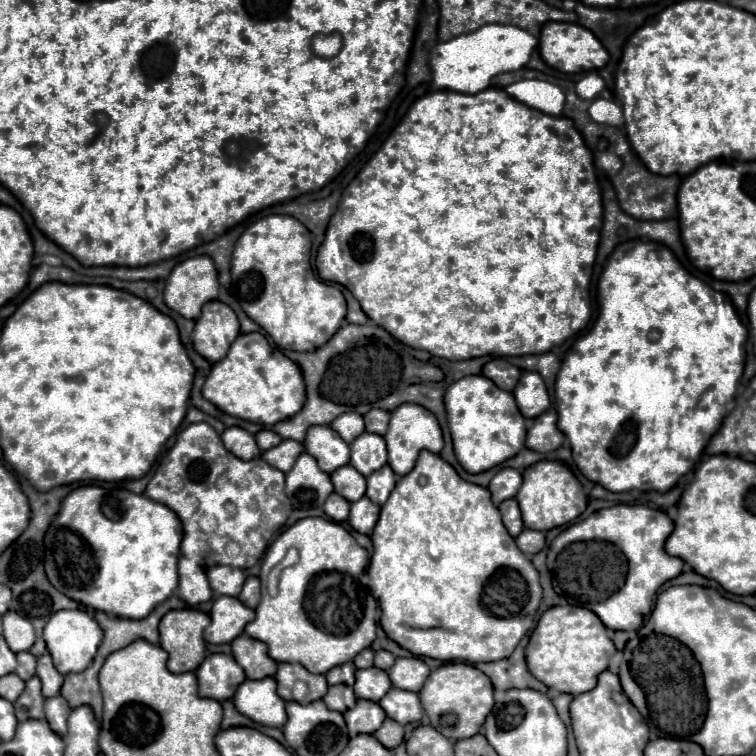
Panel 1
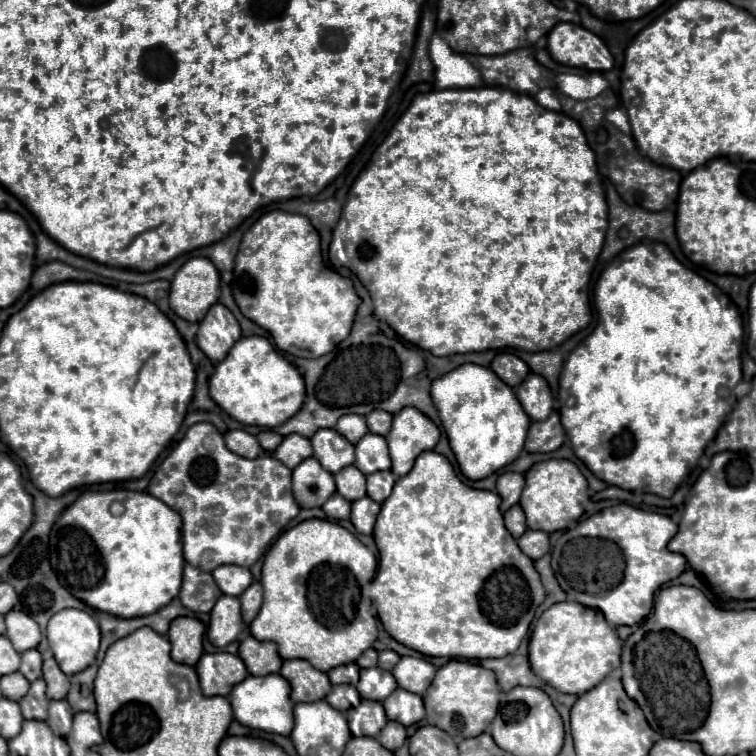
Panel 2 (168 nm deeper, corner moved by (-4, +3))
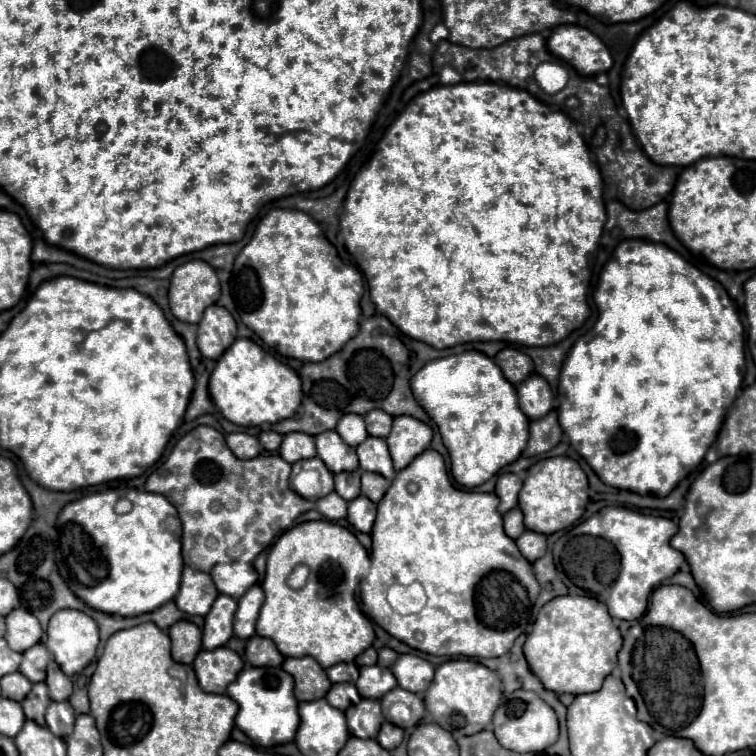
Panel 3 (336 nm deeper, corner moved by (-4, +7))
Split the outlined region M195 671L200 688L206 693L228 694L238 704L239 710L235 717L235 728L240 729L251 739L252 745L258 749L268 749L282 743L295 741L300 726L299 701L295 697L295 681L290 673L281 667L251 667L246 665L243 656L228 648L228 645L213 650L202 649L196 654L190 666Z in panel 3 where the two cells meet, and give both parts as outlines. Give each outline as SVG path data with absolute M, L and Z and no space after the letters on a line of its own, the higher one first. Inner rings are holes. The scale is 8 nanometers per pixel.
M228 645L213 650L202 649L196 654L191 668L195 671L200 688L206 693L227 694L228 685L245 668L243 656Z
M246 665L236 680L227 687L228 697L238 704L235 728L251 739L258 749L268 749L295 741L300 726L299 701L295 697L295 681L281 667L251 667Z

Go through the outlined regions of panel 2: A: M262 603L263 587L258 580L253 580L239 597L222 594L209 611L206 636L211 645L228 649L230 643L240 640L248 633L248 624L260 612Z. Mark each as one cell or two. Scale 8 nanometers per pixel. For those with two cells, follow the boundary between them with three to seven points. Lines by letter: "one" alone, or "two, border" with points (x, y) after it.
A: two, border (239, 597), (241, 616), (247, 624)

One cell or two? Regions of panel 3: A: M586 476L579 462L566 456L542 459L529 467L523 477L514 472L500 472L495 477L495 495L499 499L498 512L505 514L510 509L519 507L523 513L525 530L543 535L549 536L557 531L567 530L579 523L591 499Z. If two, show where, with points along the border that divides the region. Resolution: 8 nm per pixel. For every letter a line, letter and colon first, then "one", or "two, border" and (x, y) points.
A: two, border (523, 477), (522, 486), (517, 497), (517, 506)

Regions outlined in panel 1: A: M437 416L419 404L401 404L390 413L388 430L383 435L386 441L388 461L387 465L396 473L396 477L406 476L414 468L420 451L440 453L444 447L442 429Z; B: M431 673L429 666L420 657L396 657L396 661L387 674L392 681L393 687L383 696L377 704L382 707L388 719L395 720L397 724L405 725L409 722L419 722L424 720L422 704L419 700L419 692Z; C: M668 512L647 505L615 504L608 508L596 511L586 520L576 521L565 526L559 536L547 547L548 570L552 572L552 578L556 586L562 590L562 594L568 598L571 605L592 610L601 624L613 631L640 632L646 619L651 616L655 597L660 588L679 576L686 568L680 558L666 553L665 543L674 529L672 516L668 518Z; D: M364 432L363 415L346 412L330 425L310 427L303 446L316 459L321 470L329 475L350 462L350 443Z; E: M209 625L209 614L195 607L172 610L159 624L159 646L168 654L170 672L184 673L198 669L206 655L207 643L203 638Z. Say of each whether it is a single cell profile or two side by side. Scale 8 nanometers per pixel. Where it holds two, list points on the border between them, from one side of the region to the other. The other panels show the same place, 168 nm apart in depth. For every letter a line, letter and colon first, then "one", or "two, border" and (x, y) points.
A: one
B: two, border (393, 687), (406, 690), (418, 693)
C: one
D: two, border (328, 425), (339, 435), (349, 445)
E: one

